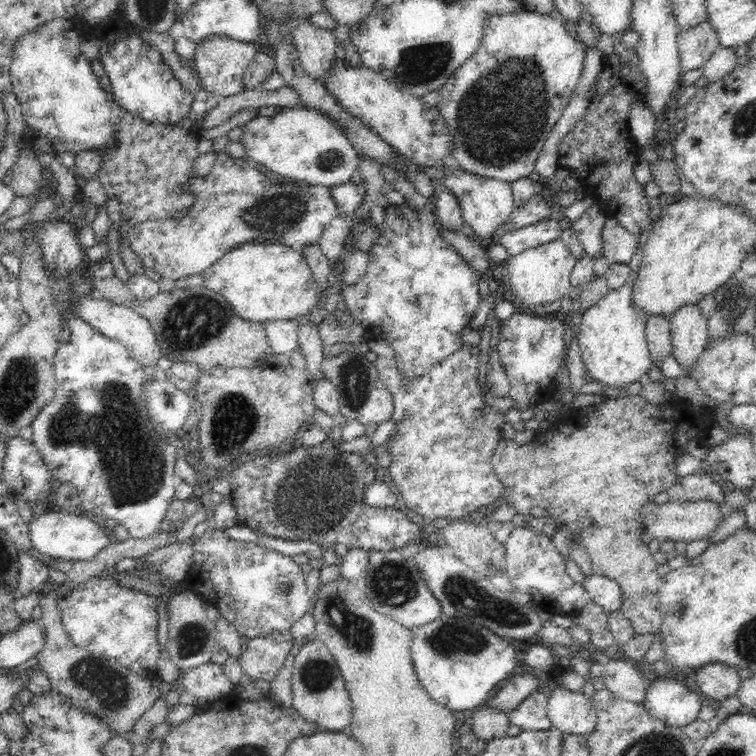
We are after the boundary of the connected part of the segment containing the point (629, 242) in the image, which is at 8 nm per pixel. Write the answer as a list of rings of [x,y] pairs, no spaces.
[[[609,218],[602,228],[603,256],[609,263],[629,264],[640,241],[618,219]]]

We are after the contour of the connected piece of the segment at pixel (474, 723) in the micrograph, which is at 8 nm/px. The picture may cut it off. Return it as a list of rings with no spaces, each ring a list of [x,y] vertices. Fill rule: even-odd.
[[[480,706],[472,712],[471,729],[482,740],[489,741],[506,735],[511,722],[509,712],[500,712],[489,706]]]

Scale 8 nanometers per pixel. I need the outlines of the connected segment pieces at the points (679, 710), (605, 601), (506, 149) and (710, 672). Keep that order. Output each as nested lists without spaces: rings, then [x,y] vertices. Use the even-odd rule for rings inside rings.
[[[659,679],[649,682],[643,703],[650,716],[668,727],[678,728],[698,719],[702,706],[701,696],[680,681]]]
[[[592,573],[585,575],[585,580],[581,585],[586,589],[589,600],[602,605],[607,613],[614,612],[616,609],[620,610],[621,588],[616,581]]]
[[[524,10],[509,13],[504,15],[488,14],[485,21],[485,36],[483,37],[481,46],[474,52],[473,56],[466,59],[461,68],[458,68],[453,76],[444,84],[444,87],[439,90],[441,97],[437,104],[437,109],[442,115],[443,122],[451,134],[452,139],[452,162],[457,162],[460,168],[464,169],[470,174],[484,178],[494,178],[496,180],[503,180],[511,183],[513,180],[518,180],[522,177],[532,176],[538,156],[541,156],[544,144],[546,143],[546,136],[554,128],[557,120],[561,118],[572,92],[576,88],[582,72],[584,70],[585,52],[588,50],[586,44],[570,36],[566,30],[566,24],[555,15],[542,15],[534,11]]]
[[[714,662],[714,664],[704,664],[694,671],[702,695],[714,703],[719,704],[724,698],[738,695],[742,678],[737,668]]]

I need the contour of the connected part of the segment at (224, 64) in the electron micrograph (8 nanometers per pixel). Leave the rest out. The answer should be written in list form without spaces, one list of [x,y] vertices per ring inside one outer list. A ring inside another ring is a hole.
[[[216,36],[198,43],[194,57],[189,65],[199,79],[202,89],[216,95],[219,99],[231,97],[246,89],[242,89],[242,80],[249,64],[258,52],[258,43],[242,43],[226,36]]]

